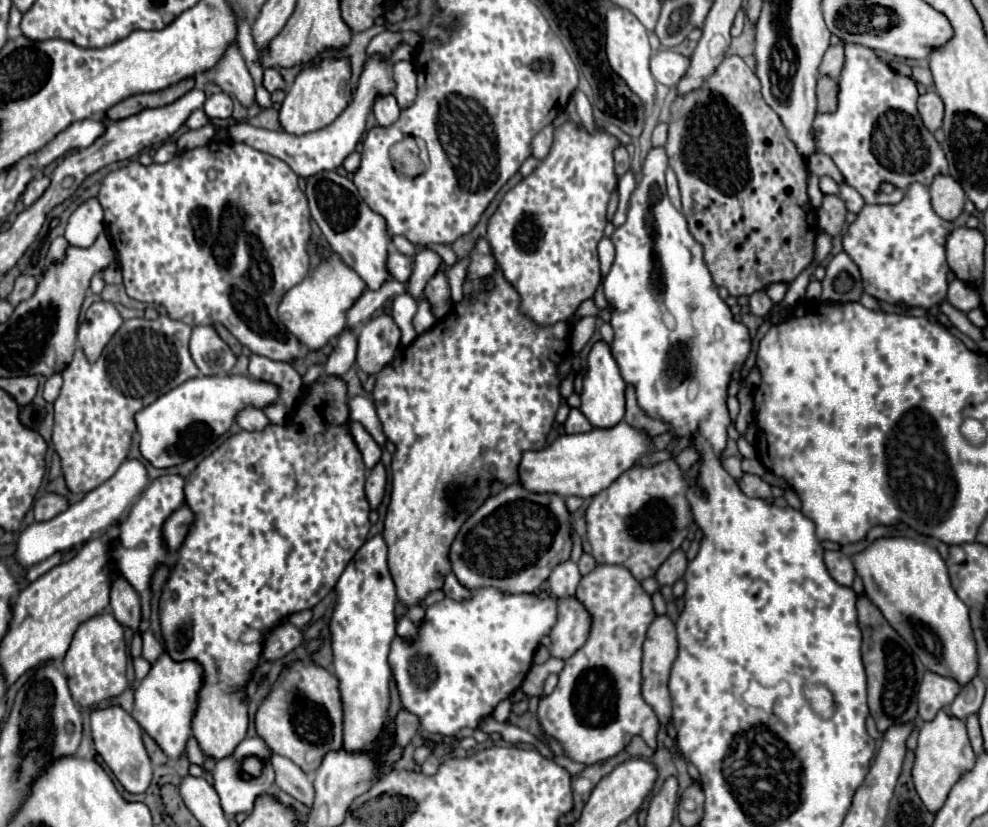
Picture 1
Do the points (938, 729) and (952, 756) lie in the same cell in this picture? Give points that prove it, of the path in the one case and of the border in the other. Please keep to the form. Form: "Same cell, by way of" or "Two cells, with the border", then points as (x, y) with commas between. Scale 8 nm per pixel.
Same cell, by way of (951, 754)

